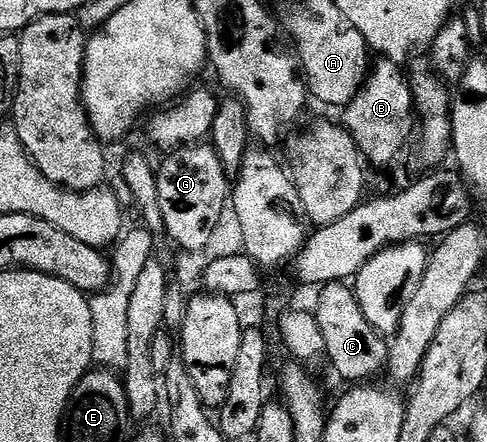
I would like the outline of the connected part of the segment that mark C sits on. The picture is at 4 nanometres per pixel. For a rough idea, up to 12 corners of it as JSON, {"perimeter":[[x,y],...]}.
{"perimeter":[[347,283],[323,285],[324,356],[348,382],[385,371],[389,341]]}

